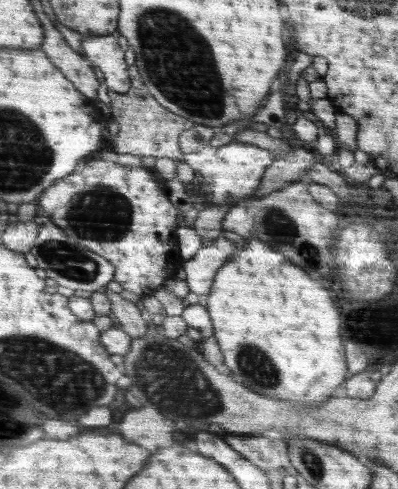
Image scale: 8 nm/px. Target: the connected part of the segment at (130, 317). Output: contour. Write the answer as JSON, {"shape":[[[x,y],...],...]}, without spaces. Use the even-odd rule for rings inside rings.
{"shape":[[[106,289],[105,293],[113,301],[113,316],[118,324],[133,336],[133,339],[140,339],[140,337],[148,335],[150,323],[142,317],[142,310],[138,309],[136,303],[124,299],[120,293],[112,292],[109,289]]]}

